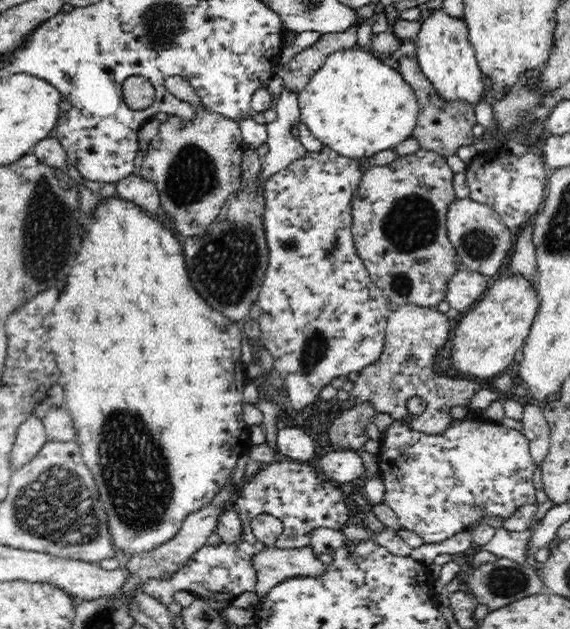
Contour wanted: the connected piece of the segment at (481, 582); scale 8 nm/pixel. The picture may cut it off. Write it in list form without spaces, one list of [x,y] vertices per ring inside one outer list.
[[[502,557],[495,563],[482,565],[476,570],[472,567],[467,576],[465,584],[470,588],[468,592],[476,596],[478,603],[486,604],[490,611],[499,610],[502,606],[522,600],[526,596],[538,594],[544,585],[539,571],[532,564],[519,564]]]

